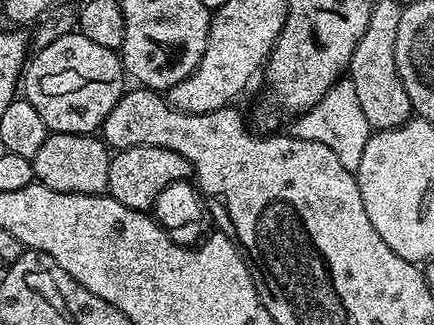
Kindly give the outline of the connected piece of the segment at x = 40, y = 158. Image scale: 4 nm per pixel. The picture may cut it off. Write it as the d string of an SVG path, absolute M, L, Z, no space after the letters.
M50 132L44 146L36 150L34 155L35 181L52 190L60 190L68 194L92 194L101 196L108 186L108 166L111 149L97 135L64 134Z

